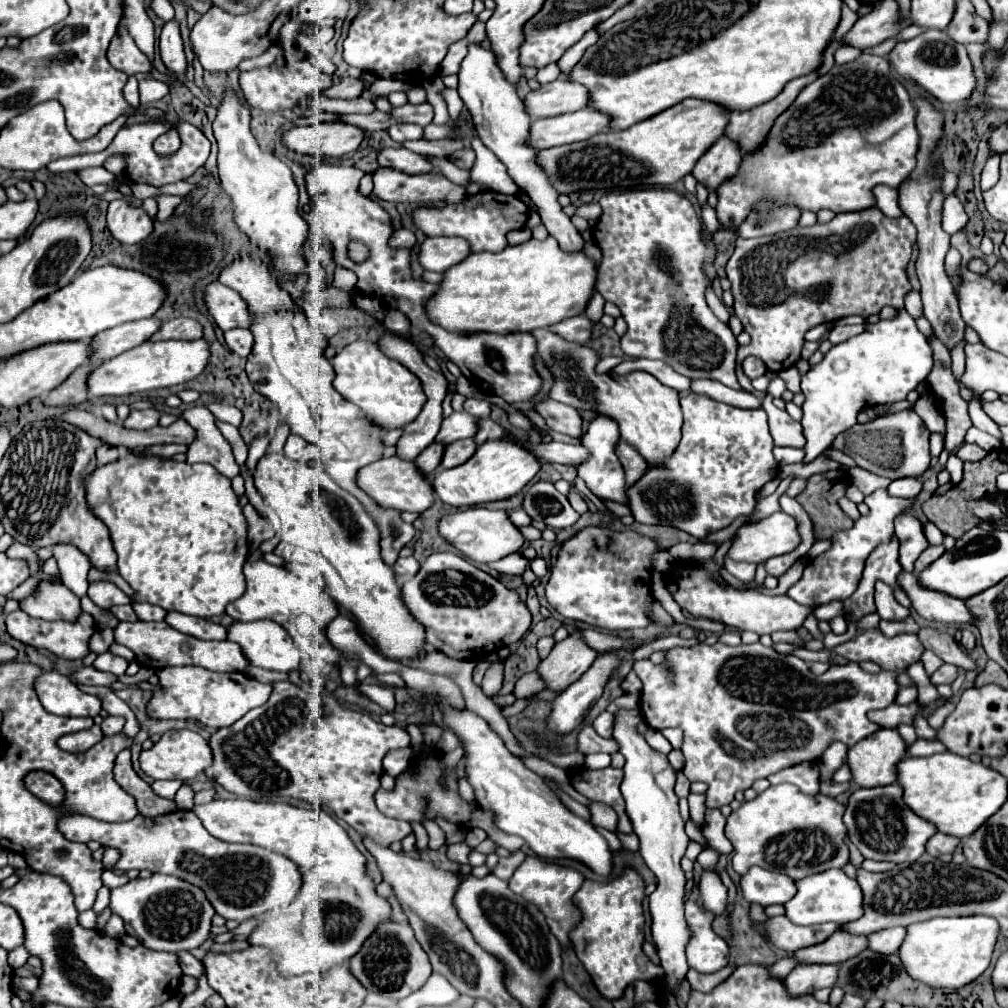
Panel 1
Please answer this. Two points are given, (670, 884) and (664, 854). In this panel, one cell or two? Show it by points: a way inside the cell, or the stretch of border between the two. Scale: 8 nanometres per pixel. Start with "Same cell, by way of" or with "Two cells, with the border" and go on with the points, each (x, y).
Same cell, by way of (669, 869)

